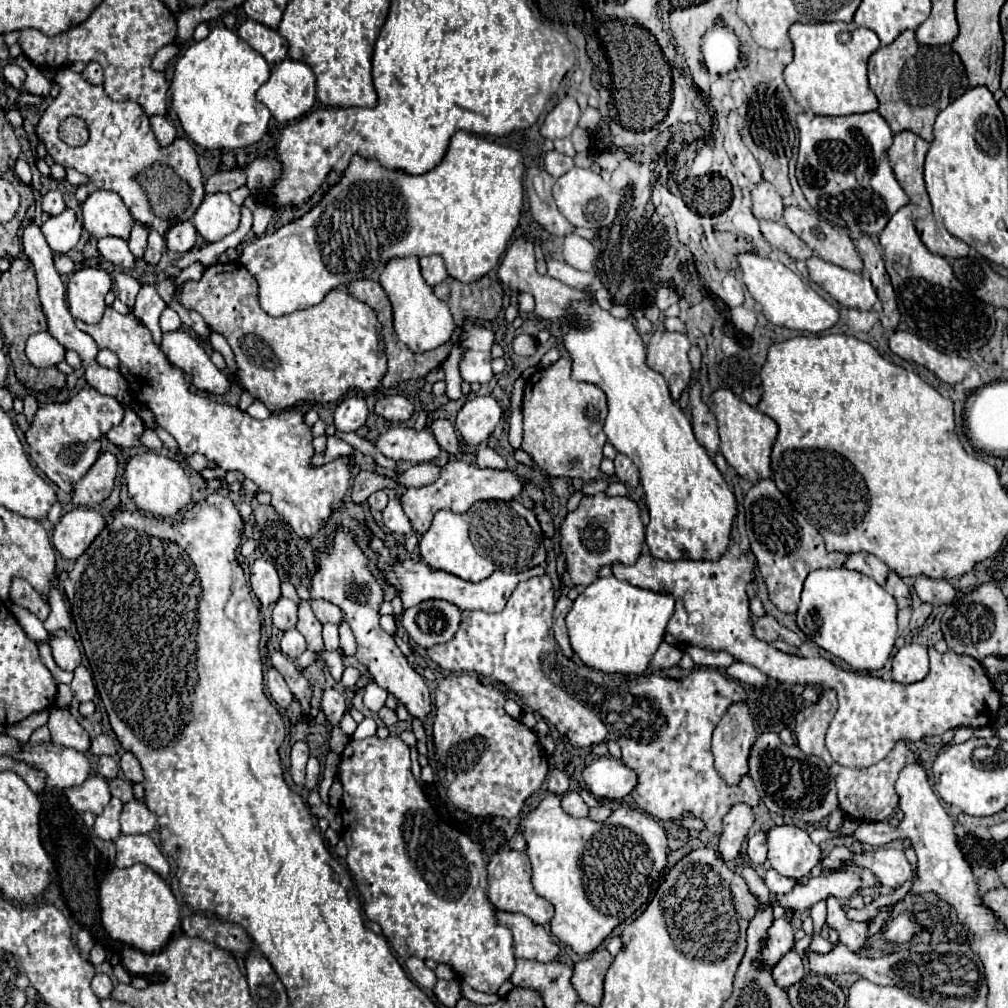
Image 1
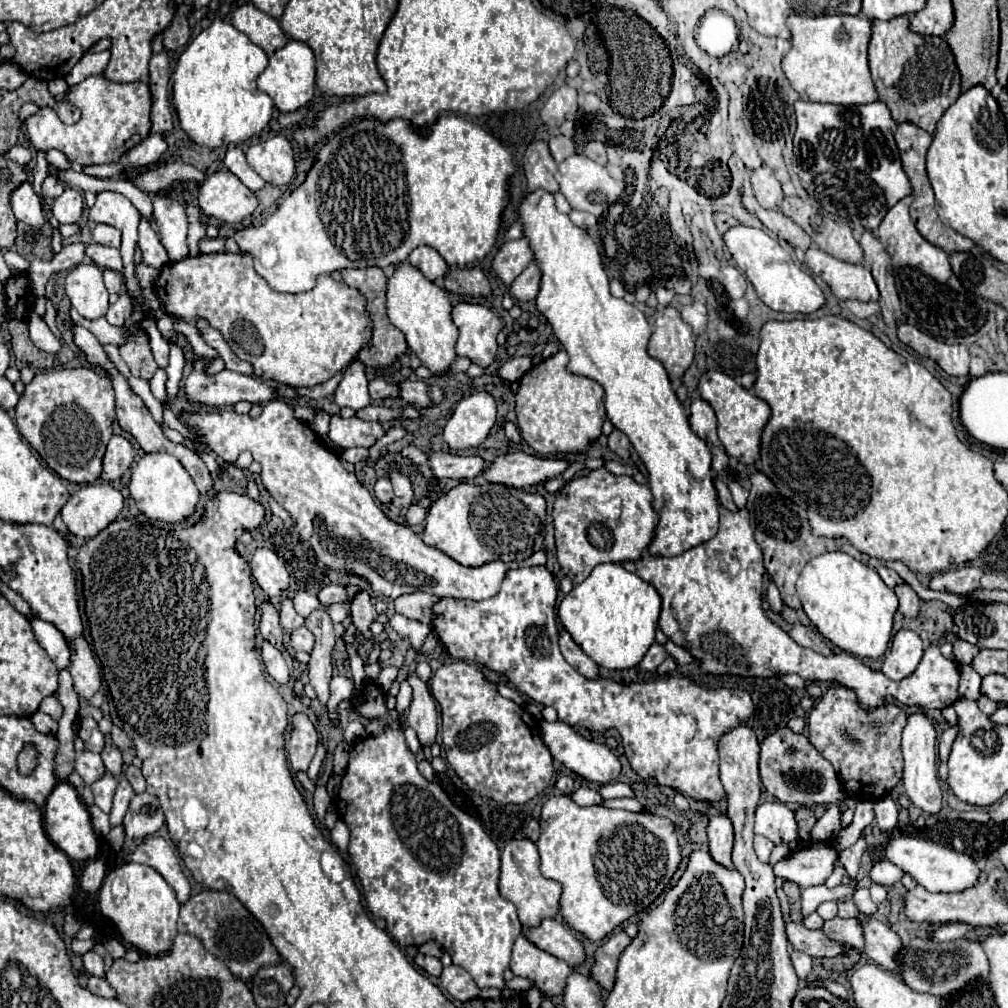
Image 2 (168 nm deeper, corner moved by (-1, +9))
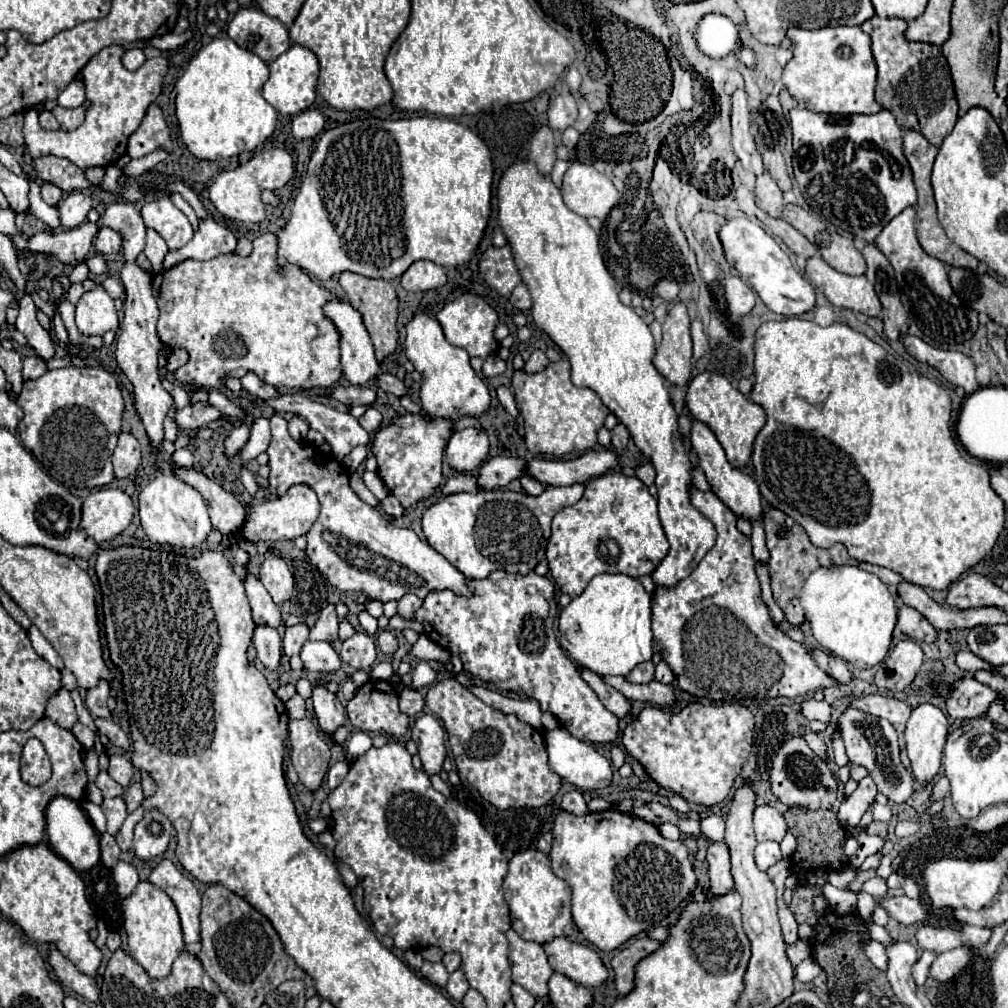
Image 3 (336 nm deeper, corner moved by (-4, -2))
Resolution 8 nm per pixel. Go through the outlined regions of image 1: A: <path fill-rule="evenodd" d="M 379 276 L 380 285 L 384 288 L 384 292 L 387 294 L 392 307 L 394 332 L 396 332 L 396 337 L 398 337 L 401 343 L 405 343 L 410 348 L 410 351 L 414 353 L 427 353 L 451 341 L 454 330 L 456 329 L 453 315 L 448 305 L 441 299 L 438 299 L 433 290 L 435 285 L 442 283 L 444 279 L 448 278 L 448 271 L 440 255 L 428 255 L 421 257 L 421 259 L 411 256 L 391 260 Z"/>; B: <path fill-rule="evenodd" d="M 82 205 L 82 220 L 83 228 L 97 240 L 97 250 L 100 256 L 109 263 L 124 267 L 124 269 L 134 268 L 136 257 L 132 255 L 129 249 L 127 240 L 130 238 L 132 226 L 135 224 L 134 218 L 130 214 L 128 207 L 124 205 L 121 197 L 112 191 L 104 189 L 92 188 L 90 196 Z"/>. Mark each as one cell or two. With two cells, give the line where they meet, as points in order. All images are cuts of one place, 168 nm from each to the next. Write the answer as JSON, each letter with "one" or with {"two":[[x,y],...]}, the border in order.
{"A":{"two":[[419,259],[421,276],[432,287]]},"B":{"two":[[99,240],[103,236],[110,235],[119,236],[126,240]]}}

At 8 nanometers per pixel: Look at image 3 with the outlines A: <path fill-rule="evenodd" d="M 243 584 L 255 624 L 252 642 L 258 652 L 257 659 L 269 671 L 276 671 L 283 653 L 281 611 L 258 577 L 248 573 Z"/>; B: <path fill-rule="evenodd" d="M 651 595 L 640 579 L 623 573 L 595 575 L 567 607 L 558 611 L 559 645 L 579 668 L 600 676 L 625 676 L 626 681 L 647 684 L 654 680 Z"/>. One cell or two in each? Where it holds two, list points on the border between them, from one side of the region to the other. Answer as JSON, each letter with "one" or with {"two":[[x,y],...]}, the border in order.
{"A":{"two":[[255,624],[264,623],[281,629]]},"B":{"two":[[650,660],[640,662],[625,676]]}}

